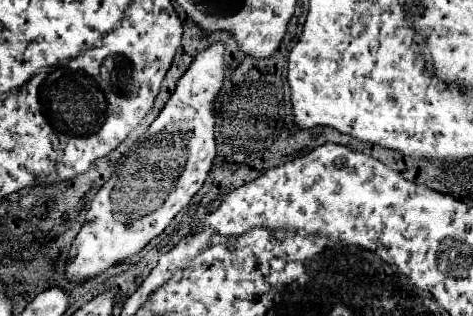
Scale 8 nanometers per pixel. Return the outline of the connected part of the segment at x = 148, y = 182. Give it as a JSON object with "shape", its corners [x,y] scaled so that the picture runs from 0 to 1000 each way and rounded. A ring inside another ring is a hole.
{"shape":[[[467,130],[421,161],[332,377],[307,427],[256,491],[235,566],[201,617],[180,712],[146,788],[137,845],[146,889],[180,889],[214,870],[243,832],[277,820],[332,750],[429,592],[459,491],[455,326],[484,237],[476,174],[480,155]]]}

